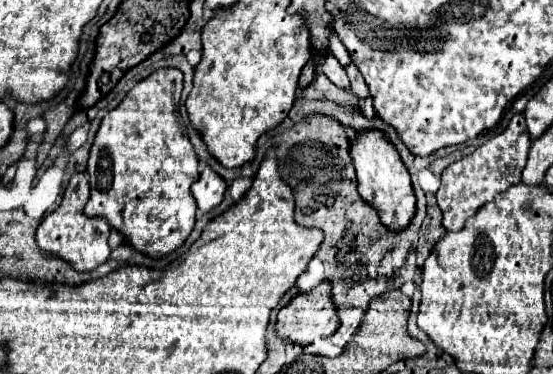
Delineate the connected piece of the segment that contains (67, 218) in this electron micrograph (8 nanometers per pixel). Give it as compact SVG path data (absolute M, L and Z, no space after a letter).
M75 173L65 187L61 205L53 213L43 217L43 221L35 233L35 241L37 241L37 247L41 249L41 253L59 257L59 259L67 261L75 271L81 271L81 273L93 271L97 265L105 263L111 253L111 249L107 245L107 237L109 237L111 229L105 223L105 219L89 219L83 215L83 207L87 201L89 201L89 181L87 181L85 173Z

